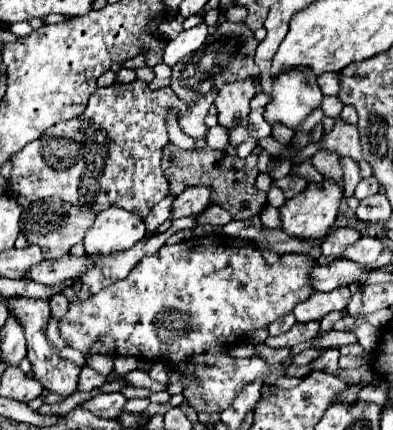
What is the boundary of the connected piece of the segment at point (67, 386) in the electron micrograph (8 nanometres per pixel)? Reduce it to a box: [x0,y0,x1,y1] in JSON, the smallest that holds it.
[29,358,81,396]

